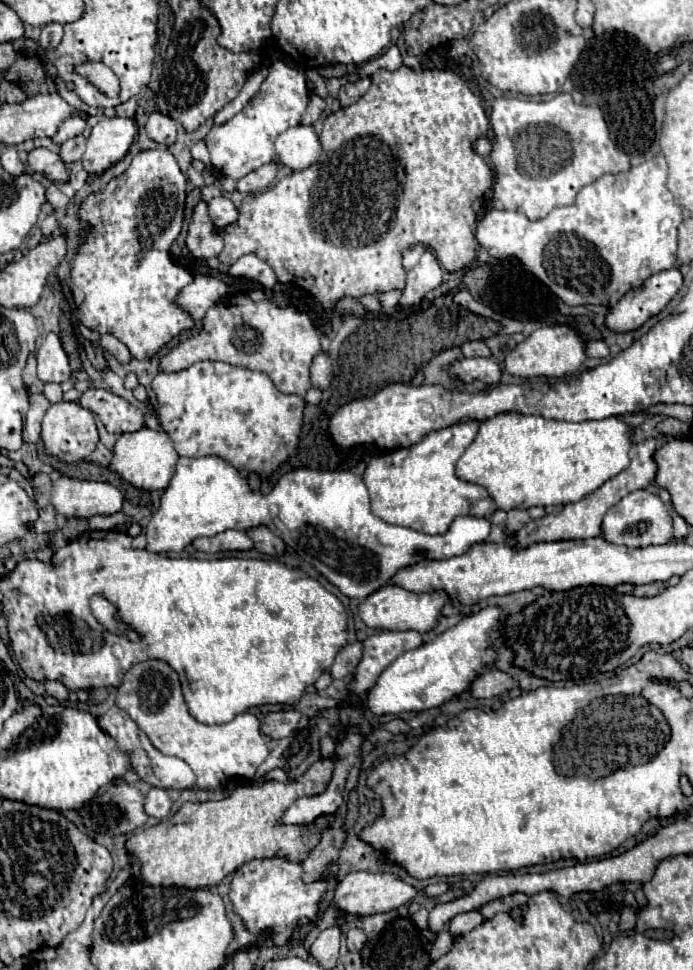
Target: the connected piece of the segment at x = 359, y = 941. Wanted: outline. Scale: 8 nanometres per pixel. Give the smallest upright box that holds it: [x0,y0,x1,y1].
[346,926,366,952]

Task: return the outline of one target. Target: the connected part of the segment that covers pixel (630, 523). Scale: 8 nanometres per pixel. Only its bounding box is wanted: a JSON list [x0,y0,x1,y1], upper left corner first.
[600,490,672,548]

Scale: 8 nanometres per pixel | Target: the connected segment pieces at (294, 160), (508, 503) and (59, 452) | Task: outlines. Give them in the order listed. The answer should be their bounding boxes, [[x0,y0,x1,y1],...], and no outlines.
[[274,126,320,170],[456,412,630,510],[40,402,98,464]]

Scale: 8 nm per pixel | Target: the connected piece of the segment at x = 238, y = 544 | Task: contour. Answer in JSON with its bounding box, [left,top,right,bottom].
[192,530,254,554]

